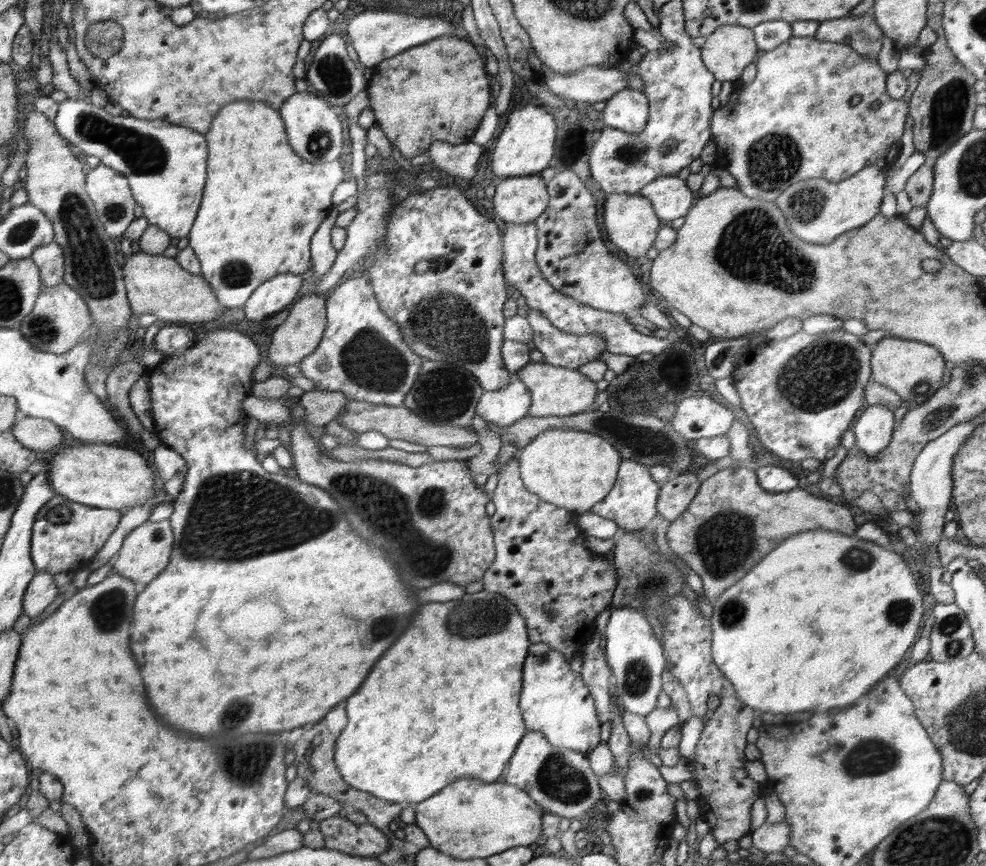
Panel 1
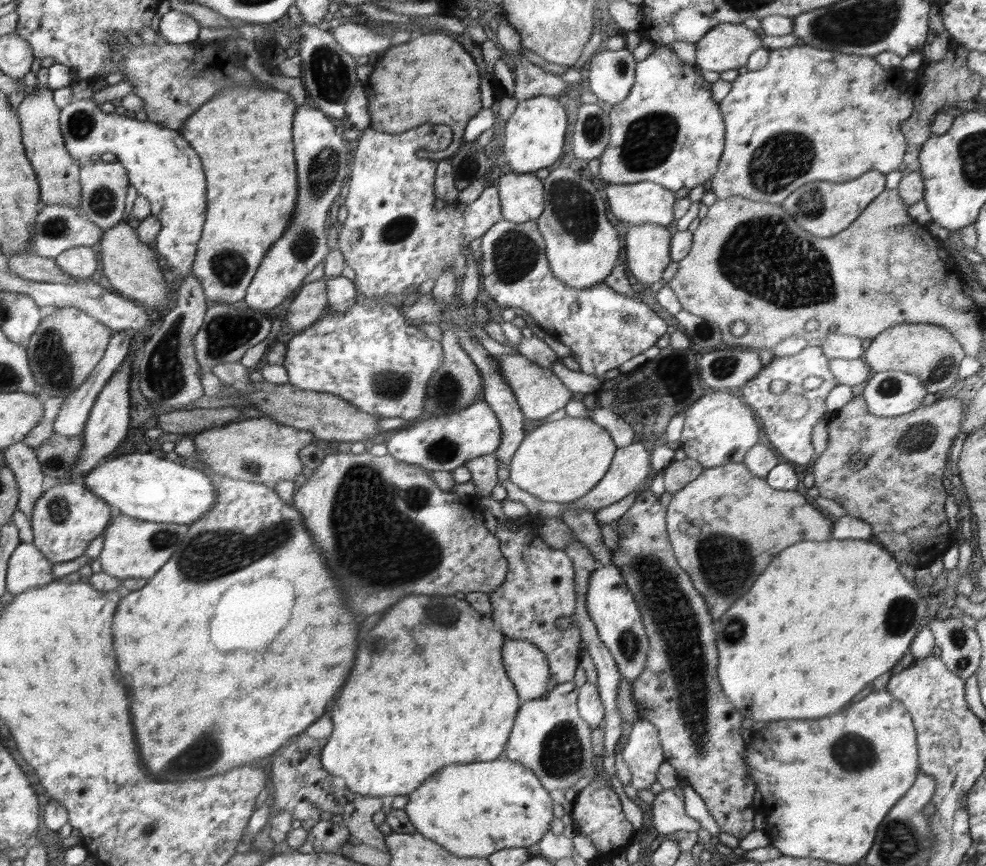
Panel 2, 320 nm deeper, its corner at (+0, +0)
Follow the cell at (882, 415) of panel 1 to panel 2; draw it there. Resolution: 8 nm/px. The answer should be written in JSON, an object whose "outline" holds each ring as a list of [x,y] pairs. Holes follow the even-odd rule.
{"outline":[[[901,370],[877,372],[861,393],[868,410],[876,416],[900,416],[912,412],[928,397],[922,381]]]}

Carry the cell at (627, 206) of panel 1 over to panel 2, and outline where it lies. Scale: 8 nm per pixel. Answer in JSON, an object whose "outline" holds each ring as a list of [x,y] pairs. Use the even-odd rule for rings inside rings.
{"outline":[[[648,222],[632,224],[626,235],[626,262],[632,276],[648,287],[662,279],[671,262],[670,227]]]}

